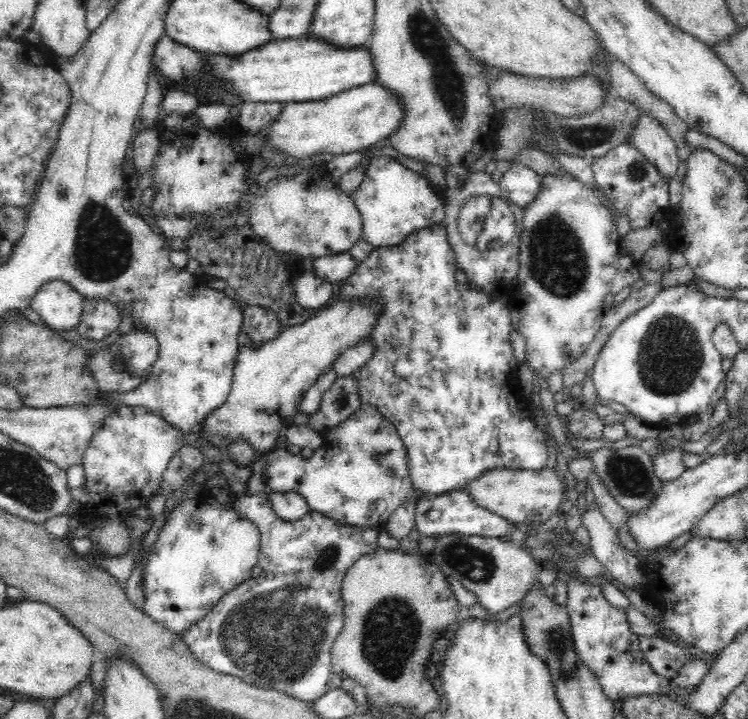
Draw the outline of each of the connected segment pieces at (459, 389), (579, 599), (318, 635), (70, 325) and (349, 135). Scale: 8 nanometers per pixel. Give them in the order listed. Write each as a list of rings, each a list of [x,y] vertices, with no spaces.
[[[442,221],[432,227],[424,228],[413,235],[409,235],[404,242],[393,247],[375,248],[370,253],[370,256],[367,256],[366,260],[362,260],[360,264],[357,264],[354,272],[348,278],[345,278],[338,298],[355,299],[360,297],[362,301],[374,299],[374,301],[380,301],[384,305],[383,313],[380,314],[378,322],[374,324],[372,332],[367,337],[368,341],[374,343],[374,354],[362,368],[352,372],[352,377],[356,381],[354,385],[358,389],[361,404],[374,406],[384,416],[384,419],[394,425],[394,429],[398,432],[402,443],[404,443],[412,486],[416,490],[424,492],[428,497],[449,493],[458,489],[463,490],[464,486],[468,486],[470,482],[474,482],[474,480],[483,476],[487,471],[495,469],[544,470],[549,458],[546,437],[537,428],[529,407],[529,399],[523,393],[518,381],[517,371],[520,362],[514,357],[514,351],[510,346],[510,332],[512,332],[513,324],[511,323],[509,297],[493,298],[493,296],[488,296],[477,290],[471,282],[461,284],[456,281],[457,262],[450,243],[448,243],[446,225],[444,224],[445,221]]]
[[[562,576],[567,582],[567,607],[570,628],[577,658],[594,671],[609,699],[621,702],[628,697],[647,694],[672,694],[671,680],[658,677],[652,670],[639,645],[639,635],[630,630],[624,609],[612,607],[602,593],[600,585],[588,585],[580,577]]]
[[[264,492],[254,493],[248,495],[246,493],[242,496],[235,496],[233,500],[234,509],[238,511],[240,517],[246,517],[250,522],[254,523],[258,527],[260,532],[260,550],[258,552],[257,564],[262,567],[261,574],[256,577],[250,577],[248,580],[244,580],[242,584],[238,584],[234,590],[230,590],[228,594],[224,594],[208,614],[198,620],[196,624],[192,624],[190,628],[186,628],[179,636],[182,638],[183,643],[188,645],[188,648],[195,654],[196,658],[207,667],[219,672],[219,674],[226,674],[236,676],[246,683],[254,684],[258,688],[264,688],[266,690],[277,690],[295,699],[301,701],[314,701],[320,696],[324,696],[326,692],[330,690],[329,683],[333,676],[333,666],[331,665],[331,650],[339,635],[339,632],[344,626],[344,603],[341,595],[342,579],[345,577],[346,571],[365,554],[374,552],[379,547],[378,536],[381,532],[381,528],[360,528],[346,523],[338,522],[334,519],[328,518],[322,513],[310,511],[306,516],[303,516],[300,520],[294,522],[282,520],[282,517],[278,517],[274,513],[274,509],[270,506],[270,499],[264,494]]]
[[[62,280],[46,281],[32,297],[32,310],[44,321],[44,326],[66,337],[75,337],[75,328],[83,311],[83,296]]]
[[[378,82],[363,84],[325,98],[310,102],[290,102],[270,126],[260,134],[276,149],[289,154],[293,160],[302,160],[313,154],[326,152],[334,155],[360,152],[378,140],[396,132],[404,120],[404,105],[396,93]]]

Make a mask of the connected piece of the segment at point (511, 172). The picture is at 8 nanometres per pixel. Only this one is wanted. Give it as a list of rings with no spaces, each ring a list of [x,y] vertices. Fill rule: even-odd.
[[[523,164],[510,165],[497,182],[504,200],[520,208],[534,202],[541,189],[541,176]]]

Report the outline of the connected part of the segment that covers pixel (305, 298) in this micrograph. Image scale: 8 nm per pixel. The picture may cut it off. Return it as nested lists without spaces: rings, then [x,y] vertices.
[[[313,269],[308,270],[296,281],[295,295],[299,305],[319,311],[332,298],[332,283],[318,278]]]

